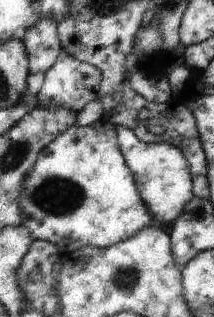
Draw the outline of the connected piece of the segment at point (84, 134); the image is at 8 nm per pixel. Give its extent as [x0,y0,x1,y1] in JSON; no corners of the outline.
[20,124,156,252]

